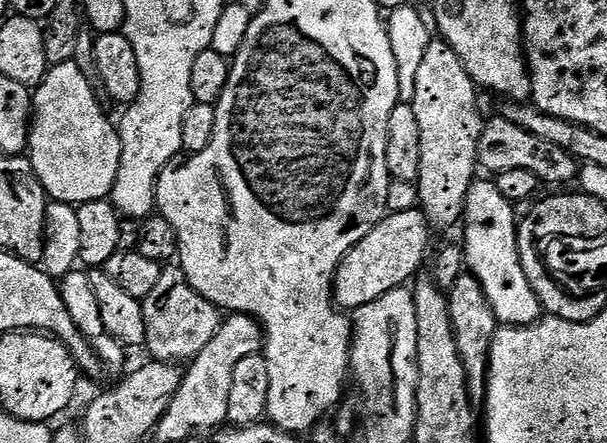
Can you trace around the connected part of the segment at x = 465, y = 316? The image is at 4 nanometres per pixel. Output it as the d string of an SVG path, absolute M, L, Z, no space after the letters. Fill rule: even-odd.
M462 275L447 291L451 323L455 331L455 343L459 347L459 359L463 363L463 371L467 375L467 391L474 406L485 404L485 388L489 378L489 352L493 336L497 334L499 322L483 287L472 275Z

